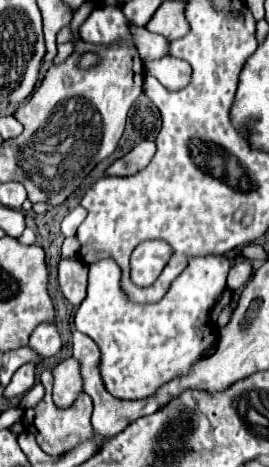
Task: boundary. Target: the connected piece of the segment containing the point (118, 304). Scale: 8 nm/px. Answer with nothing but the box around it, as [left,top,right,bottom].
[74,255,230,399]

